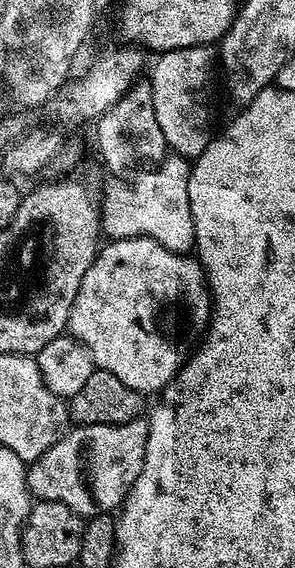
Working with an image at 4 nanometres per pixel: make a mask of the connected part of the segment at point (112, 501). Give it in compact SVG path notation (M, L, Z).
M143 416L125 425L69 428L59 441L27 466L29 494L42 501L61 501L84 519L111 514L123 506L124 496L142 471L147 438L148 422Z

